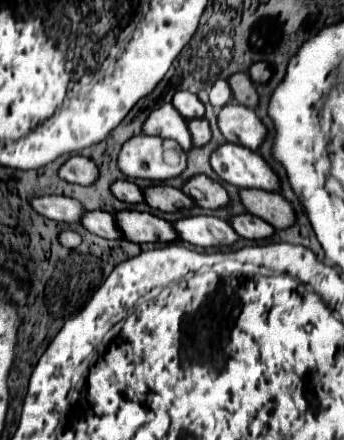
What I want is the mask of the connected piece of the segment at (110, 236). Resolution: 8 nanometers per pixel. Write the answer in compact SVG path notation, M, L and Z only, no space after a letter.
M101 210L87 212L87 214L83 216L81 224L83 224L89 232L93 232L93 234L97 234L97 236L101 236L101 238L107 238L107 240L121 240L121 238L123 238L121 228L117 226L115 216L109 214L109 212L101 212Z

